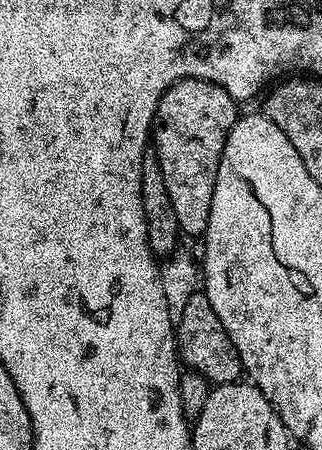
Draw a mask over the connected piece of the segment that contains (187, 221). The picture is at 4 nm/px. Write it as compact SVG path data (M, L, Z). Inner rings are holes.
M179 80L161 98L153 121L153 151L164 174L169 200L184 237L202 237L209 226L209 210L217 170L229 130L239 119L237 102L225 89L208 80Z

